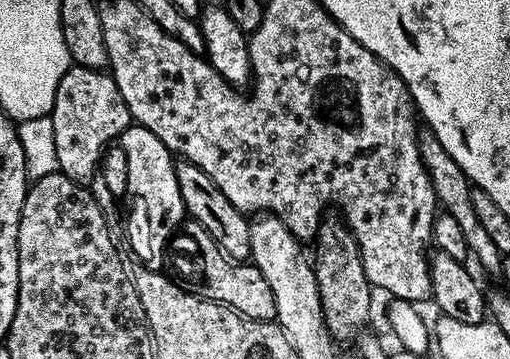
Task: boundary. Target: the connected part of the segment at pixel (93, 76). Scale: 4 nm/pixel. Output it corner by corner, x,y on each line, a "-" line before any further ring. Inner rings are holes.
74,64
57,84
56,99
49,117
53,120
53,144
57,144
58,173
80,184
90,183
100,169
99,157
107,142
114,143
123,129
133,122
110,73

